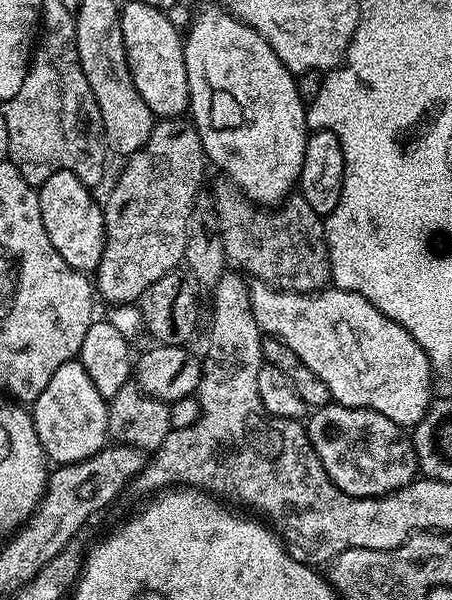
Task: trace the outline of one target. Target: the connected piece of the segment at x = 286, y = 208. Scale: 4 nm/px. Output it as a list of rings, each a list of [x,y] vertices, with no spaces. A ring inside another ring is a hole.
[[[222,181],[213,189],[213,197],[223,252],[232,267],[238,268],[244,275],[252,274],[252,279],[274,286],[276,290],[288,290],[294,294],[314,294],[331,282],[325,222],[321,215],[309,208],[309,204],[305,204],[302,194],[292,193],[271,209],[246,198],[230,181]]]

